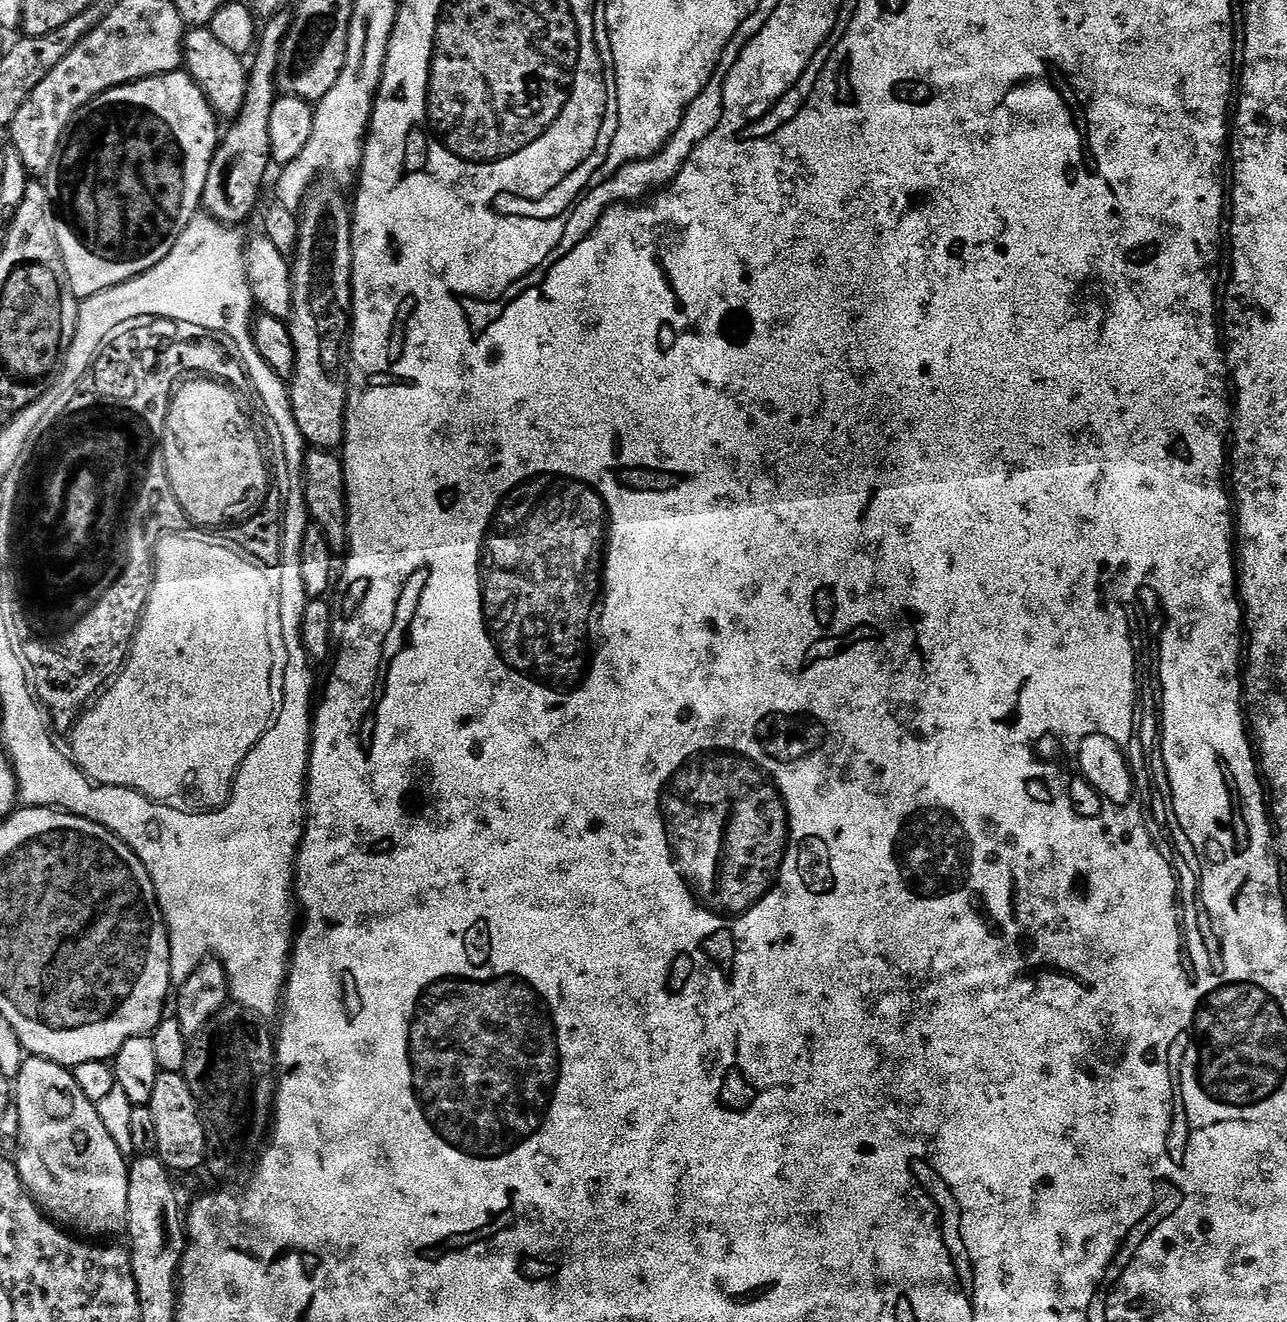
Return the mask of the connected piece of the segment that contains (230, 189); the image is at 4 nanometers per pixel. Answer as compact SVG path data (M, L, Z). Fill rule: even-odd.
M277 14L265 23L268 24L265 28L263 25L262 31L258 36L258 47L254 52L256 61L250 64L248 85L245 88L241 110L231 123L229 123L232 125L229 126L228 133L226 133L225 136L223 133L222 139L217 143L216 153L210 162L210 170L206 174L206 184L202 190L202 198L200 199L199 207L220 224L227 224L229 226L240 225L239 223L252 210L250 195L254 196L259 192L259 187L268 172L271 152L269 142L270 110L278 97L278 89L276 87L276 63L278 62L278 54L280 53L280 43L284 40L285 33L288 32L289 23L290 20L287 15Z

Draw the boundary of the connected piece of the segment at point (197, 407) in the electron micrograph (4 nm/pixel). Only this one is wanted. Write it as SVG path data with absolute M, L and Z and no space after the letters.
M188 378L184 382L180 389L176 388L171 393L162 429L164 472L168 475L168 488L193 525L222 526L218 524L224 524L227 520L239 521L249 515L248 507L270 488L270 469L264 461L261 443L256 439L256 428L244 414L245 405L220 381Z

